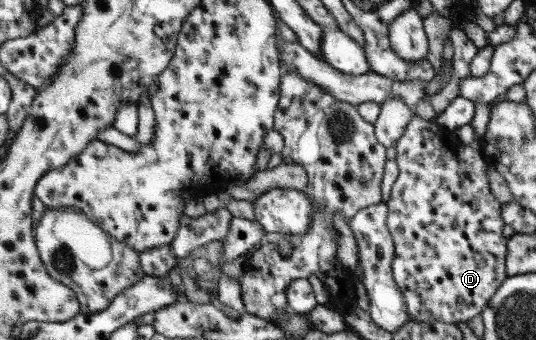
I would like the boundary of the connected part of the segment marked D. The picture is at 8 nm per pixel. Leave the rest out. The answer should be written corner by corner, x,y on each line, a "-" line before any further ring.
413,113
412,117
410,117
410,122
406,124
404,132
397,139
394,150
396,151
395,161
398,175
391,185
389,198
385,201
385,206
388,210
385,225
393,241
394,259
391,261
391,272
394,283
403,295
408,319
424,322
441,321
442,323
452,324
466,322
471,317
474,317
474,315
478,315
486,307
488,300
492,297
500,282
507,276
505,274
507,238
501,234
501,230
504,227
500,217
501,205
490,194
490,190
488,190
488,177
486,176
488,163
485,162
481,153
481,143
461,143
456,137
451,136
446,129
437,128
434,121
425,122

